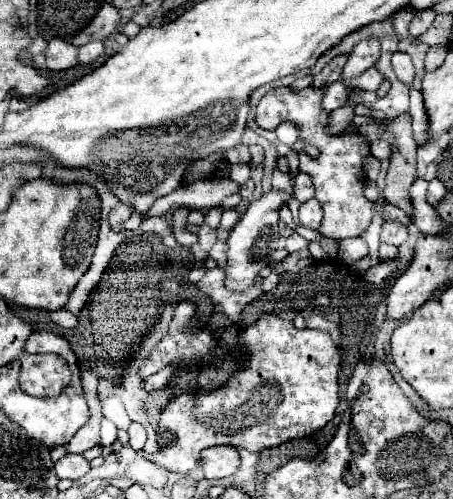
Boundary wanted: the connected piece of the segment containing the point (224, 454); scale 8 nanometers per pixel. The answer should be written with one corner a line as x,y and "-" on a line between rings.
211,446
203,449
201,463
203,463
205,479
229,477
239,469
239,453
233,446

